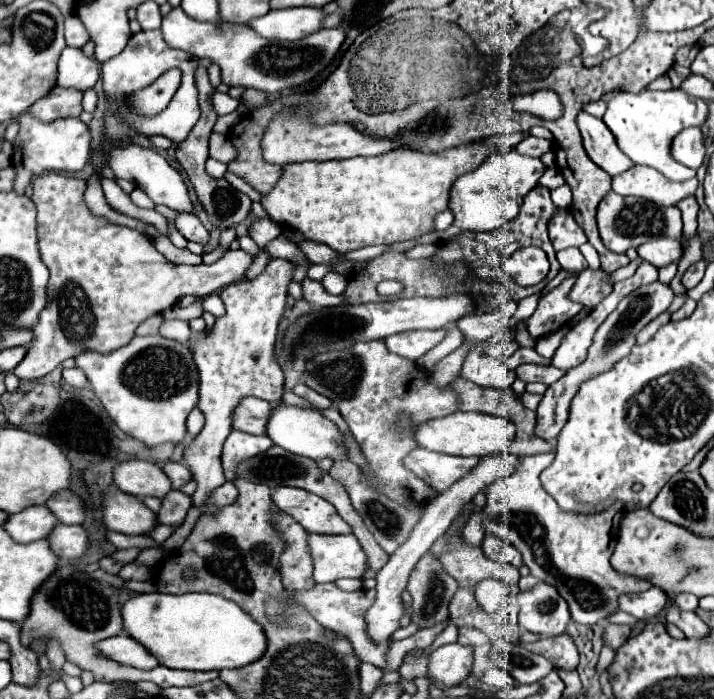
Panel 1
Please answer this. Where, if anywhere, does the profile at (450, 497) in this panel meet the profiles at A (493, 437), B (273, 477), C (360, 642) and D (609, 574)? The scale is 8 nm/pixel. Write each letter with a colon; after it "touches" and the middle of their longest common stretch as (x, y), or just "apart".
A: touches (493, 454)
B: touches (384, 564)
C: touches (364, 621)
D: touches (505, 477)

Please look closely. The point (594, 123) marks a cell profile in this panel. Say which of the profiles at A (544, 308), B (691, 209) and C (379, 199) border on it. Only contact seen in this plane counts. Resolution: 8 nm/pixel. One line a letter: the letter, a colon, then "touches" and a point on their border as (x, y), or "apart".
A: apart
B: apart
C: apart

